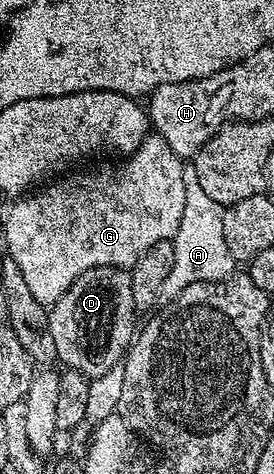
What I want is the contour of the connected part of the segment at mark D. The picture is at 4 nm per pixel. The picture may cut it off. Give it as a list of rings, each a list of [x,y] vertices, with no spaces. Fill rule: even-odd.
[[[96,267],[89,269],[87,273],[80,274],[60,295],[55,305],[49,306],[50,330],[52,331],[52,343],[56,343],[56,358],[67,369],[75,369],[83,373],[85,377],[99,377],[104,371],[112,371],[126,356],[136,336],[136,324],[134,325],[134,300],[132,299],[132,279],[126,269],[116,267]]]

